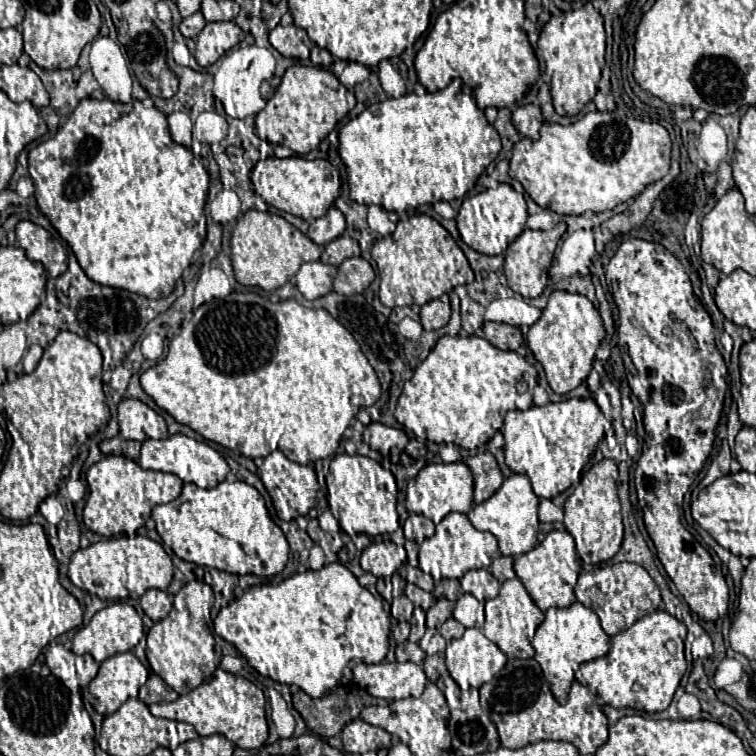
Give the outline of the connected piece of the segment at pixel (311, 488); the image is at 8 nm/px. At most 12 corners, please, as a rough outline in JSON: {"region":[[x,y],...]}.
{"region":[[275,450],[259,468],[281,520],[307,516],[319,484],[311,466]]}

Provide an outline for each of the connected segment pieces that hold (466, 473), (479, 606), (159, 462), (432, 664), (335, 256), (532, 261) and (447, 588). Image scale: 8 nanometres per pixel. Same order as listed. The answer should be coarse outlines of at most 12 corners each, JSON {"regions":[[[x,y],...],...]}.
{"regions":[[[465,462],[427,464],[408,482],[406,508],[439,524],[467,514]],[[463,594],[453,616],[465,628],[483,628],[485,602]],[[185,434],[145,440],[139,464],[213,488],[229,464]],[[427,656],[423,670],[431,682],[447,676],[443,658]],[[347,234],[323,246],[321,262],[339,266],[359,256],[359,242]],[[565,222],[525,228],[504,253],[507,284],[537,298]],[[442,580],[444,597],[455,603],[462,593],[459,581]]]}

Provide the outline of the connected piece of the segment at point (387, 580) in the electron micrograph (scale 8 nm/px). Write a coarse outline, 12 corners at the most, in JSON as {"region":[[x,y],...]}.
{"region":[[391,577],[377,578],[377,590],[384,600],[391,603]]}

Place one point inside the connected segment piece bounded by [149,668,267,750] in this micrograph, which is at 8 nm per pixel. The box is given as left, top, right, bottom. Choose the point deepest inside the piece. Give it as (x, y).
(227, 704)

